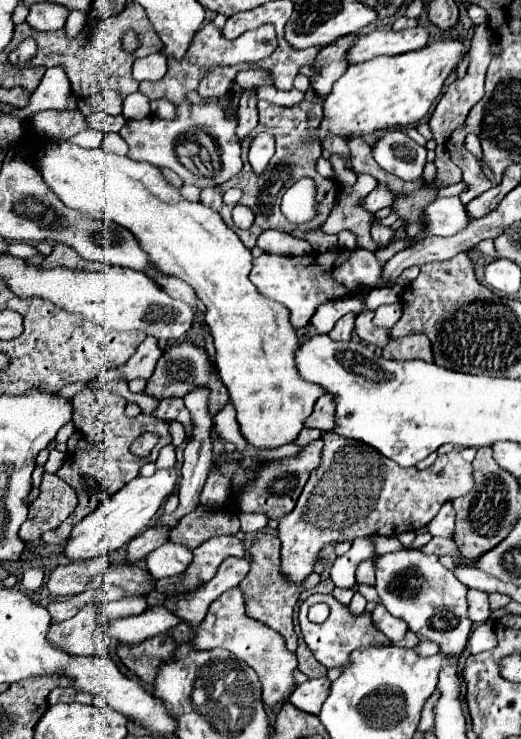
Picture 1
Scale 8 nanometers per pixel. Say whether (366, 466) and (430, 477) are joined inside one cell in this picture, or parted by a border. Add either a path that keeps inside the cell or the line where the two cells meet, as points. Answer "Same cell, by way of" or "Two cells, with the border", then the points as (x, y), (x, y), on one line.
Same cell, by way of (400, 482)

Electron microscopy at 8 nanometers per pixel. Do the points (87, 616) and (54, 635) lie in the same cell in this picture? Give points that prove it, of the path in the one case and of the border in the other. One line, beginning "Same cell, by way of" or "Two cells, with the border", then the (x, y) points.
Same cell, by way of (70, 623)

